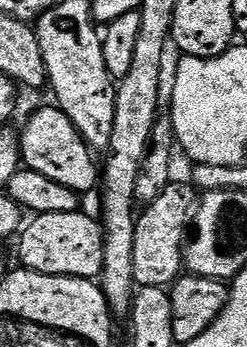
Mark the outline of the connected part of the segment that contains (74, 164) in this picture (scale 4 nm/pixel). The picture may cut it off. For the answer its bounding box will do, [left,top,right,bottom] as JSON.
[20,104,99,192]

